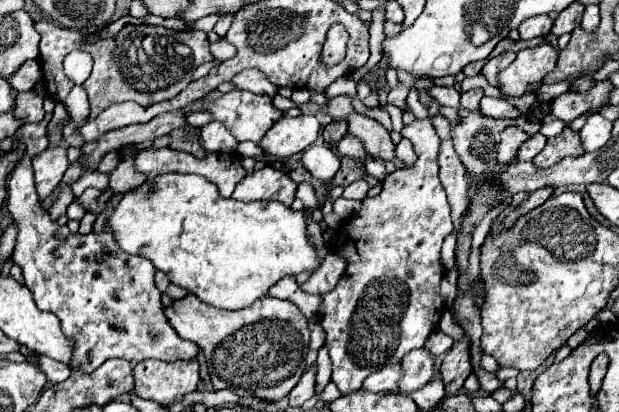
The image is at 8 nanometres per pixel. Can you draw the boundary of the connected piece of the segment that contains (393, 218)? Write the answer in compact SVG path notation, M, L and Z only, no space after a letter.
M429 117L423 121L415 119L415 123L403 127L401 135L413 143L417 161L409 169L393 171L383 181L381 193L375 197L367 197L361 211L343 223L337 247L339 253L347 259L347 271L337 287L323 295L323 303L319 309L321 325L327 333L325 343L329 347L329 357L333 363L331 381L335 381L343 395L359 389L365 377L369 377L373 371L381 371L383 367L401 363L401 359L409 351L423 347L431 331L437 329L445 307L439 295L439 283L445 275L439 261L439 251L443 239L453 233L453 221L445 189L441 187L437 177L441 139Z

